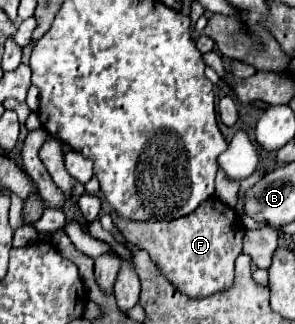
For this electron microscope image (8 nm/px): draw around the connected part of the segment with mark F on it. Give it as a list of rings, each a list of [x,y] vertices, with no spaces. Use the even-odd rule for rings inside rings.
[[[210,197],[188,217],[172,221],[124,221],[116,215],[116,211],[110,211],[110,215],[124,239],[148,251],[152,261],[156,261],[162,273],[182,293],[190,297],[208,297],[232,285],[234,259],[242,253],[244,227],[238,215],[218,197]]]

